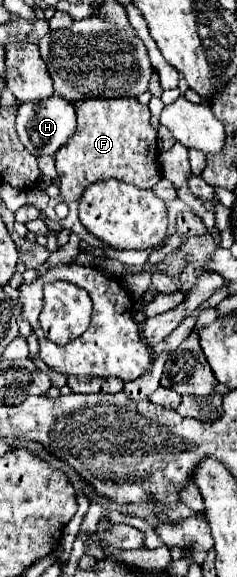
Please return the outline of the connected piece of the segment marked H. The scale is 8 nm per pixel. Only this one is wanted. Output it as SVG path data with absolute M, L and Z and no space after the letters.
M50 96L46 100L34 100L18 106L18 116L16 116L16 132L20 142L34 154L34 156L44 156L44 154L54 154L66 140L74 134L76 128L76 114L74 106L66 102L62 96Z

